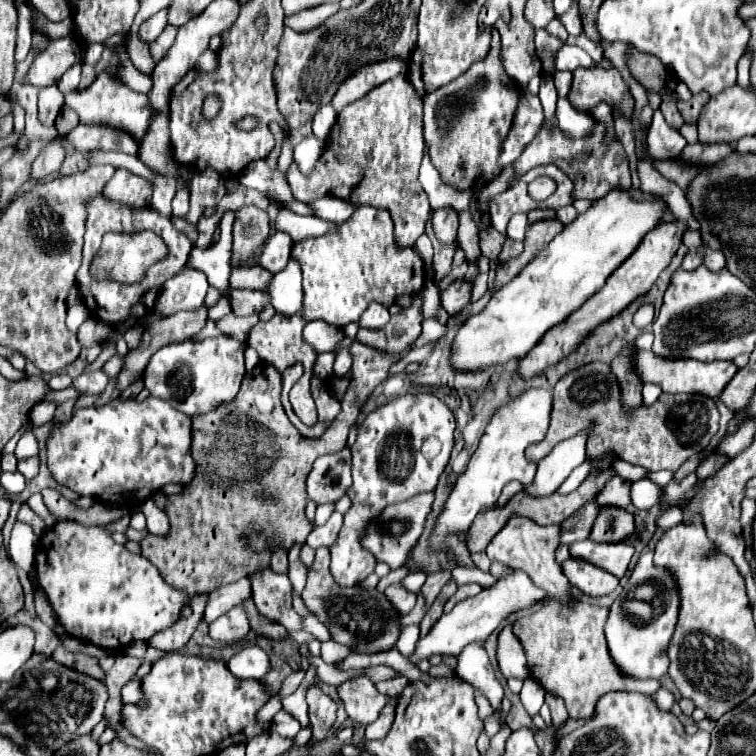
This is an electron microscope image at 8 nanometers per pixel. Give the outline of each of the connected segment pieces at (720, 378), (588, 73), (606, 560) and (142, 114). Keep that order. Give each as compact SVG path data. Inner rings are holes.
M637 351L635 353L635 369L639 369L639 377L643 377L645 383L661 385L665 393L699 393L705 397L719 397L725 385L735 377L739 371L733 361L713 361L713 363L701 363L701 361L667 361L661 357L655 357L651 351Z
M581 67L573 73L573 87L569 91L569 101L575 109L585 111L593 105L605 101L615 105L623 115L629 115L635 101L629 93L629 85L615 68Z
M577 541L575 545L571 545L571 555L579 557L579 559L585 559L585 561L591 561L593 565L613 573L615 577L623 577L627 567L629 567L629 561L633 557L633 545L621 541L621 543L615 543L615 545L599 545L595 541Z
M99 73L95 81L83 89L83 91L73 91L65 95L65 105L75 109L81 123L91 123L91 125L115 125L117 129L127 129L135 139L143 137L151 125L151 119L155 115L147 95L131 91L121 79L109 75L109 73Z

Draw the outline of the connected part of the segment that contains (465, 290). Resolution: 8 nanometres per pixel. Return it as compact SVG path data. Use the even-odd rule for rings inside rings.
M451 283L445 291L441 291L441 305L449 315L455 315L469 303L469 295L471 295L471 285Z

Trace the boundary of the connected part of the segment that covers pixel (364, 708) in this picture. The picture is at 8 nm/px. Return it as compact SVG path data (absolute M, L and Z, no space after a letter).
M353 677L337 687L339 699L343 701L351 721L367 727L379 715L387 703L387 697L375 689L375 683L369 677Z

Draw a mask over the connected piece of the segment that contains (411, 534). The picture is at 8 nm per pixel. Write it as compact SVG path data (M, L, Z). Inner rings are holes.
M419 493L411 499L405 499L401 503L397 503L397 507L387 507L383 511L381 517L377 517L375 521L371 521L371 525L367 527L367 535L363 539L363 547L369 549L377 561L387 563L391 569L399 569L403 567L409 559L411 559L411 551L417 547L419 537L425 529L425 519L431 511L435 495L433 493Z

